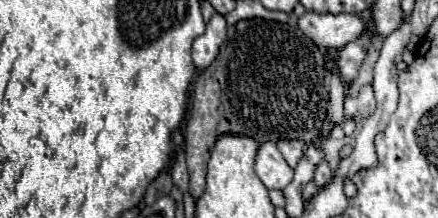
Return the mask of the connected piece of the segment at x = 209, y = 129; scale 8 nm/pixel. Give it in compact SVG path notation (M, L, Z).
M264 19L238 21L228 27L228 39L216 57L216 61L196 79L192 115L186 123L186 163L190 173L190 193L198 199L204 193L206 165L210 159L210 149L216 143L216 135L244 135L258 143L280 141L280 139L300 139L314 143L326 137L326 113L328 113L328 89L326 89L326 59L324 53L306 37L296 25L274 23Z

